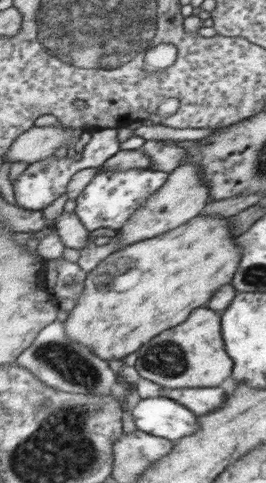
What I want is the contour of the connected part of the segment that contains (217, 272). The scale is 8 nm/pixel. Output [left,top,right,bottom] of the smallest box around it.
[65,215,241,361]

